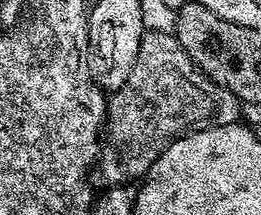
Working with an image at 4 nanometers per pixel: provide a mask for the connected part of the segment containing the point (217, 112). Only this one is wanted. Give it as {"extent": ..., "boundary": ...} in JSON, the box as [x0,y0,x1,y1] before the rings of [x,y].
{"extent":[97,31,241,185],"boundary":[[[144,31],[129,78],[108,99],[97,172],[99,168],[104,185],[130,185],[146,176],[147,169],[174,140],[188,132],[234,124],[240,119],[239,108],[241,101],[225,86],[210,80],[185,54],[176,36]]]}

